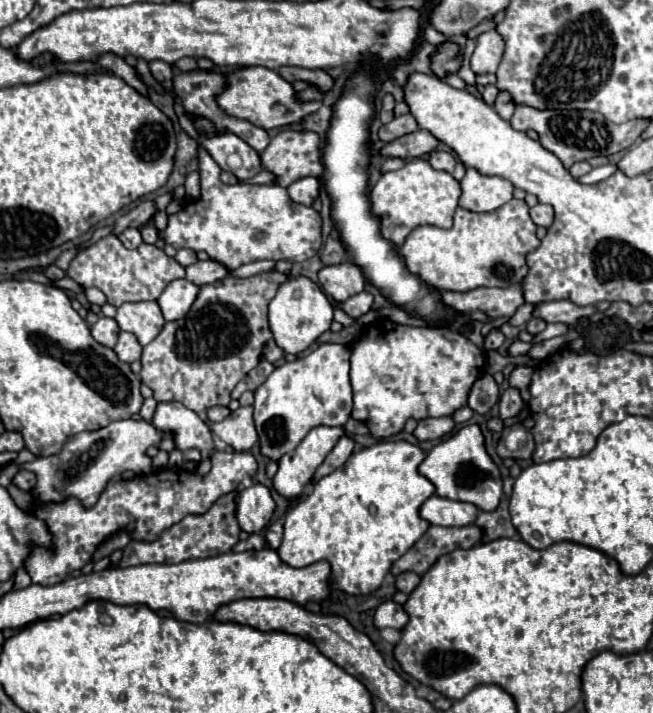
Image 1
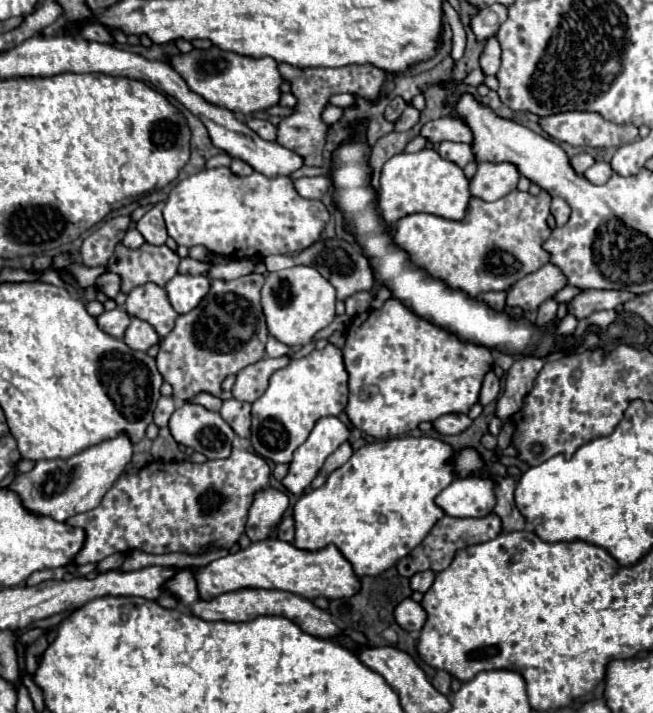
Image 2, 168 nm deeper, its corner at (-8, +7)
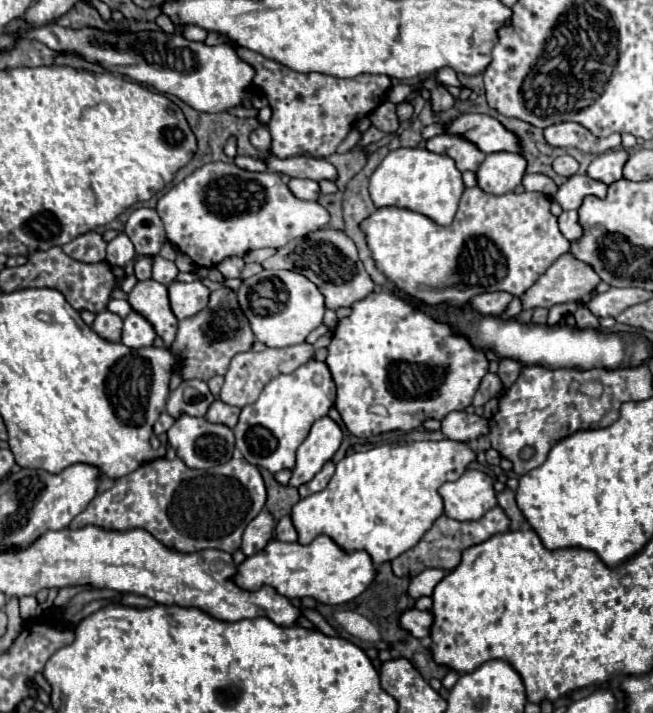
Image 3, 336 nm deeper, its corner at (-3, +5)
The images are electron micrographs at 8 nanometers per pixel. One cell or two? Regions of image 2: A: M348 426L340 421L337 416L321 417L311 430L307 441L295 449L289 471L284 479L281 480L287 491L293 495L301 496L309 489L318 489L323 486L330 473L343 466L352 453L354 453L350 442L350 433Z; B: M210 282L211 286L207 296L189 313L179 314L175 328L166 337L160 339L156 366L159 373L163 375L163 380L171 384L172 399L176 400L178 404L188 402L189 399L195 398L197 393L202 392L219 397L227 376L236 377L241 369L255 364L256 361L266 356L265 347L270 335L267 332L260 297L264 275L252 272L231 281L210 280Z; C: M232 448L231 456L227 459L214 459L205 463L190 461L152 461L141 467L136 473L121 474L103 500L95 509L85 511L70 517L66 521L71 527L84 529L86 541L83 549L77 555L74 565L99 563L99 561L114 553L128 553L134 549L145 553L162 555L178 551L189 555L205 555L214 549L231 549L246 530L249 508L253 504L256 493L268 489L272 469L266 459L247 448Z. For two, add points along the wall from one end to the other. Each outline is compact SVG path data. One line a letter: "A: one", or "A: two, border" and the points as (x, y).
A: two, border (349, 441), (343, 442), (322, 463), (318, 473), (309, 485), (310, 488)
B: one
C: one

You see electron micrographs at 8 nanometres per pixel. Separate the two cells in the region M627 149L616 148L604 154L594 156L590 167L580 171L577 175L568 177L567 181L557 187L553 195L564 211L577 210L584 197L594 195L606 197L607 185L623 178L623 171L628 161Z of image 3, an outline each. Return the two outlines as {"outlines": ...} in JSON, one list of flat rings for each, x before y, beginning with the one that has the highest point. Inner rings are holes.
{"outlines":[[[616,148,616,150,607,151,604,154,594,156,590,167,584,169,584,171,597,181,602,181,605,185,610,185,614,181,618,181,623,178,623,171,628,161,629,155,627,149]],[[582,170,577,175,568,177,567,181,557,187,557,192,553,195,554,200,560,204,560,208,564,211,577,210,582,204,584,197,594,195,598,197,606,197,607,185,602,181,597,181,589,177]]]}

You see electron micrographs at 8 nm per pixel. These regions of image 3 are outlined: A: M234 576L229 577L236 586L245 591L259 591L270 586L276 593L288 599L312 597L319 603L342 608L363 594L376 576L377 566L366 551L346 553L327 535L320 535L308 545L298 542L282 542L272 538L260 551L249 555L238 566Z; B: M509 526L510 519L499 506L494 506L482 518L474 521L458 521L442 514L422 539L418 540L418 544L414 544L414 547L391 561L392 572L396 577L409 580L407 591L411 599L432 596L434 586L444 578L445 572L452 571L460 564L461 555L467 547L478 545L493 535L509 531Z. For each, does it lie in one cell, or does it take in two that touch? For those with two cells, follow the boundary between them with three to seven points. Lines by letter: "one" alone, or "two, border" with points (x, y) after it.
A: one
B: two, border (445, 571), (435, 567), (426, 568), (409, 580)

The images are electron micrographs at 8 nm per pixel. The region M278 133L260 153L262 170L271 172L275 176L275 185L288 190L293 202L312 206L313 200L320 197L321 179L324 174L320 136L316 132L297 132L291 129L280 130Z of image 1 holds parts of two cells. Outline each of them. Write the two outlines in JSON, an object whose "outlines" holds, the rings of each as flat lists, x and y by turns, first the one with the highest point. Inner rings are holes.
{"outlines":[[[280,130,277,136,270,139,267,148,260,153,262,170,271,172,275,176,275,185,288,188,290,184,305,177,322,179,324,164,322,162,322,149,320,136,316,132]],[[305,177,290,184,286,190,296,204,312,206,313,200,320,197,321,180,315,177]]]}

